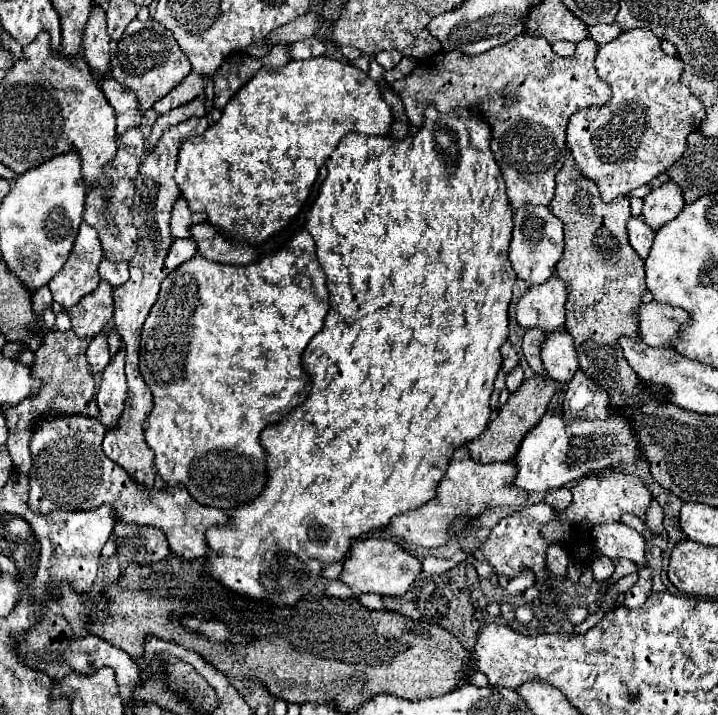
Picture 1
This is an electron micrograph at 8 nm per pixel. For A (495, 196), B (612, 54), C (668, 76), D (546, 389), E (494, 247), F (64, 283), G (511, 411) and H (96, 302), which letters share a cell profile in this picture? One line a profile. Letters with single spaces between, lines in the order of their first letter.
A E
B C
D G
F
H

